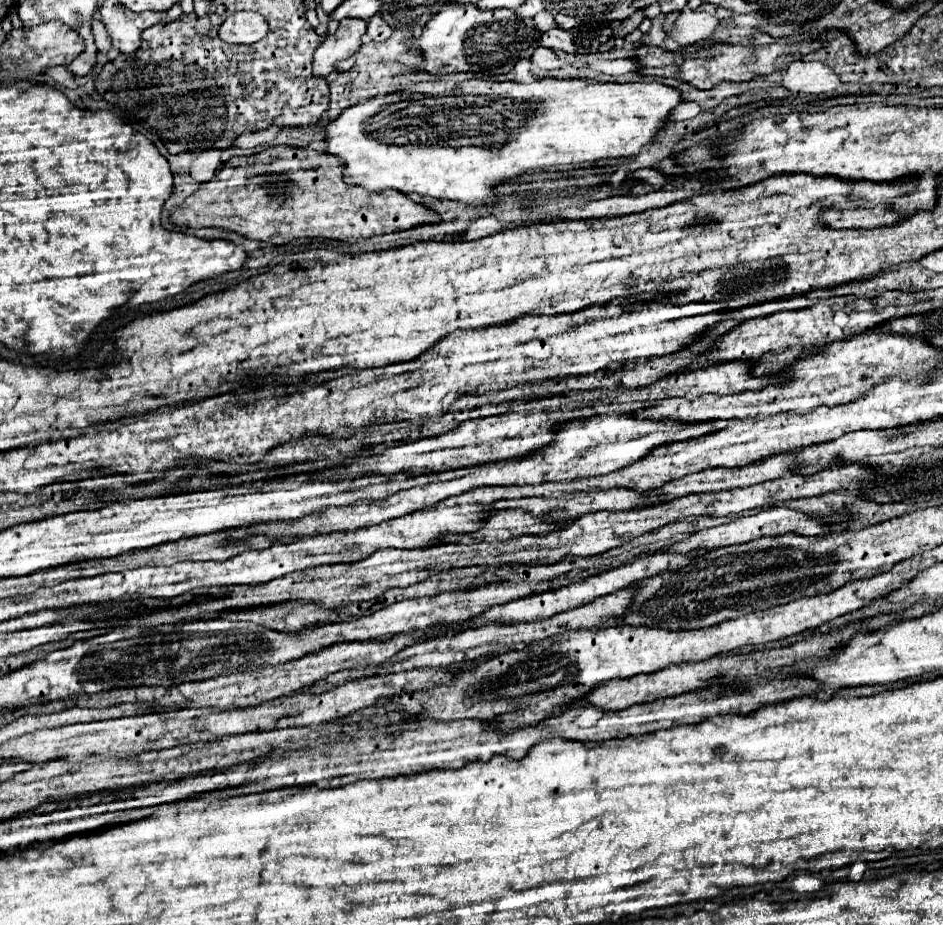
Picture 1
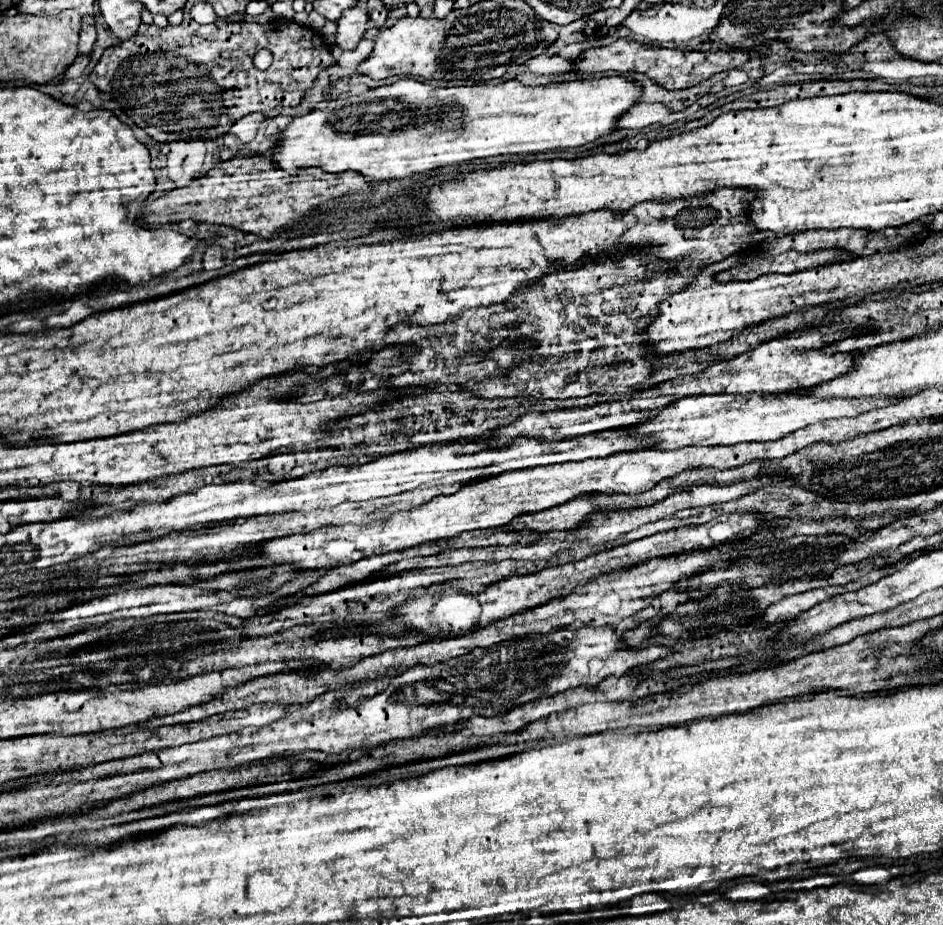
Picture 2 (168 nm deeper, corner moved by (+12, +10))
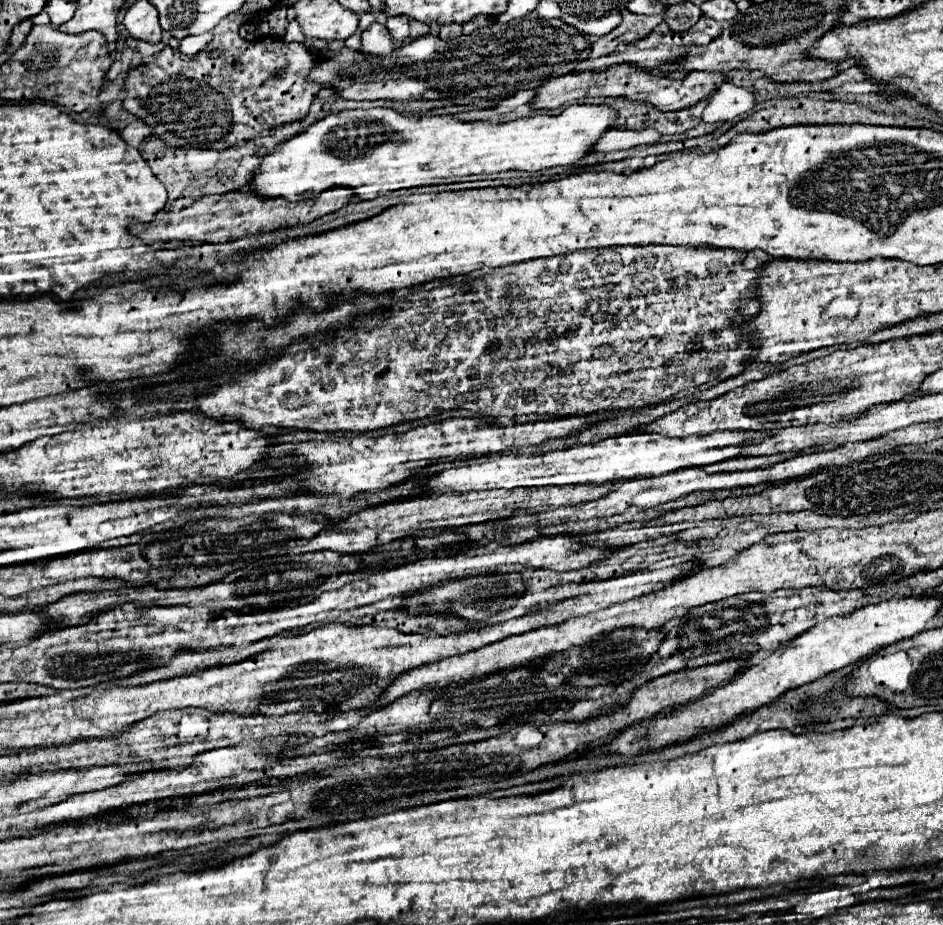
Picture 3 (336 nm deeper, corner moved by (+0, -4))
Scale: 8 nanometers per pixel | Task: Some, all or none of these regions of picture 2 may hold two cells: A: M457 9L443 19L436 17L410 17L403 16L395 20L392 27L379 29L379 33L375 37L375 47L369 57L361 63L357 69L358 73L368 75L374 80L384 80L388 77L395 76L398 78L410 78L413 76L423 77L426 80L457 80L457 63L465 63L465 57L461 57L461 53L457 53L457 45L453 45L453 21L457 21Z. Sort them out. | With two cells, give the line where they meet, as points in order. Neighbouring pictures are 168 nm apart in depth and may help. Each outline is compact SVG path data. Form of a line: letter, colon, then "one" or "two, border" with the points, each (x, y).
A: one

